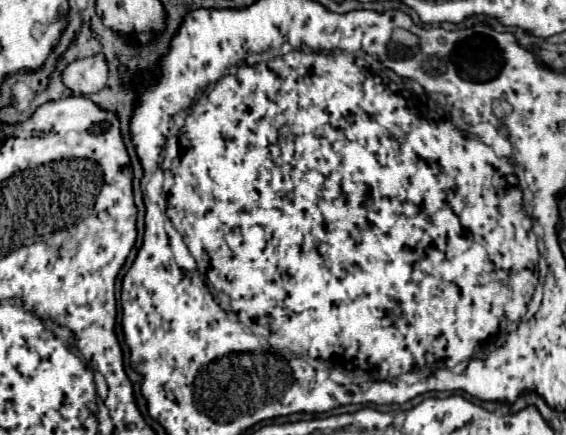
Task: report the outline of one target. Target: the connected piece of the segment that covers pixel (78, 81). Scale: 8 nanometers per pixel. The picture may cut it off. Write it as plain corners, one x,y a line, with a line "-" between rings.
98,55
98,59
72,61
62,71
62,81
72,89
74,95
90,95
100,91
106,85
106,77
108,67
102,55

